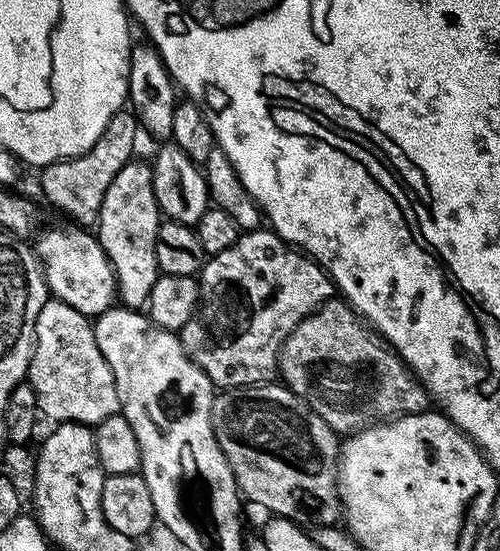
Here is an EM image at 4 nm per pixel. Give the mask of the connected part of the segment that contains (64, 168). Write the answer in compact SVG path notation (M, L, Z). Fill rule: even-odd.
M124 110L117 112L89 152L73 156L70 160L58 160L41 171L44 173L40 176L40 188L45 198L77 225L95 225L106 190L110 182L114 182L114 174L118 174L118 170L122 170L122 166L133 159L132 147L136 144L136 132L138 121L135 115Z

